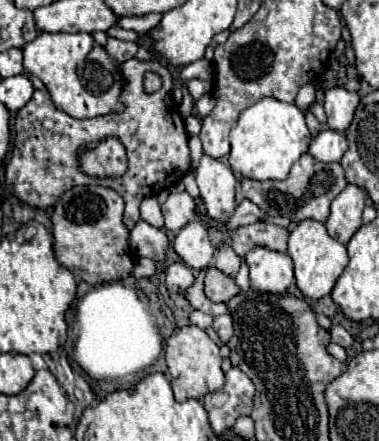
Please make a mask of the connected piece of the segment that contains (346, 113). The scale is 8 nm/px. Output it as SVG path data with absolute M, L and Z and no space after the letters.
M334 87L324 95L324 109L328 117L328 127L344 133L350 127L354 111L360 103L358 93L350 93L344 87Z

